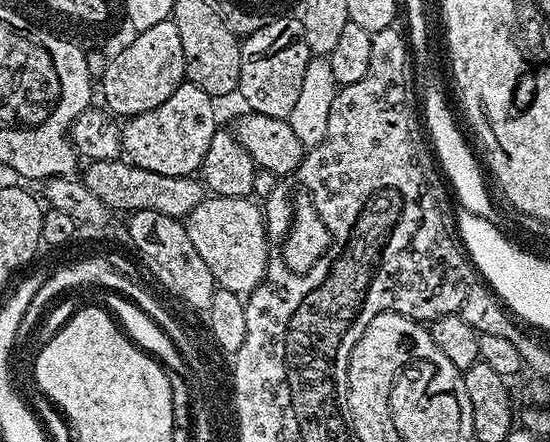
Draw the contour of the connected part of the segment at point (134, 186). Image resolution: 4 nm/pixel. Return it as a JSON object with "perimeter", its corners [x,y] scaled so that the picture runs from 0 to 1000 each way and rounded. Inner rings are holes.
{"perimeter":[[[229,360],[167,364],[156,378],[160,382],[147,391],[147,407],[155,414],[155,423],[162,423],[162,432],[169,432],[169,441],[176,441],[176,450],[184,450],[184,459],[191,459],[196,475],[202,477],[209,477],[209,473],[231,473],[229,477],[262,473],[264,477],[293,477],[293,486],[338,495],[351,477],[351,468],[358,468],[358,459],[365,459],[373,443],[373,421],[367,407],[355,396],[344,400],[285,396],[285,387],[264,387],[264,378],[249,378]]]}

